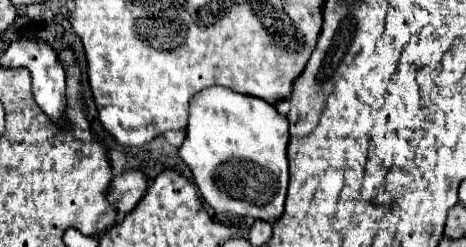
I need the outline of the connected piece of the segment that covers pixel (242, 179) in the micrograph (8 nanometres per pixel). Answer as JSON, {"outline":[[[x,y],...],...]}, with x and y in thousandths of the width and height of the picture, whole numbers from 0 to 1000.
{"outline":[[[446,352],[438,368],[429,368],[429,385],[421,385],[408,417],[408,498],[403,498],[403,522],[399,522],[399,571],[395,587],[386,595],[386,636],[391,652],[408,676],[412,709],[416,709],[416,749],[425,757],[425,781],[433,789],[438,822],[446,822],[459,862],[502,862],[511,879],[545,879],[545,887],[558,887],[558,895],[592,895],[605,854],[609,854],[609,806],[614,806],[614,733],[618,733],[618,644],[614,644],[614,595],[618,595],[618,490],[609,466],[601,466],[592,449],[588,425],[579,417],[567,417],[558,401],[541,401],[536,385],[515,385],[506,368],[489,368],[481,352]]]}

